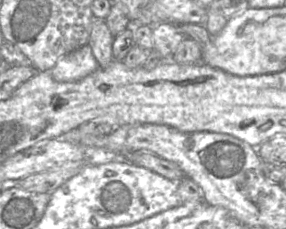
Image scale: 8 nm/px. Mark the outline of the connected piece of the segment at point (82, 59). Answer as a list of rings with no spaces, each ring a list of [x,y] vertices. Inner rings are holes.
[[[86,44],[61,57],[49,72],[57,82],[76,82],[98,68],[92,49]]]

